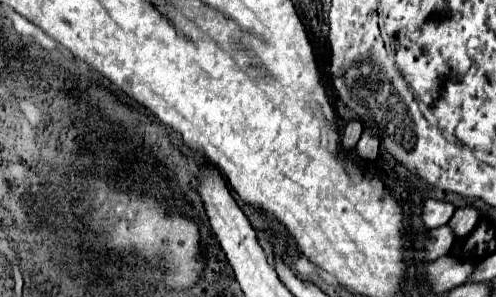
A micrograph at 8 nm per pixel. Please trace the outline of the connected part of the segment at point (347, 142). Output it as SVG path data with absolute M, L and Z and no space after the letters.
M350 120L350 122L348 122L348 126L344 128L344 134L342 134L342 140L340 140L340 146L342 146L344 152L354 150L356 142L360 140L362 130L364 130L364 126L362 126L360 120Z

